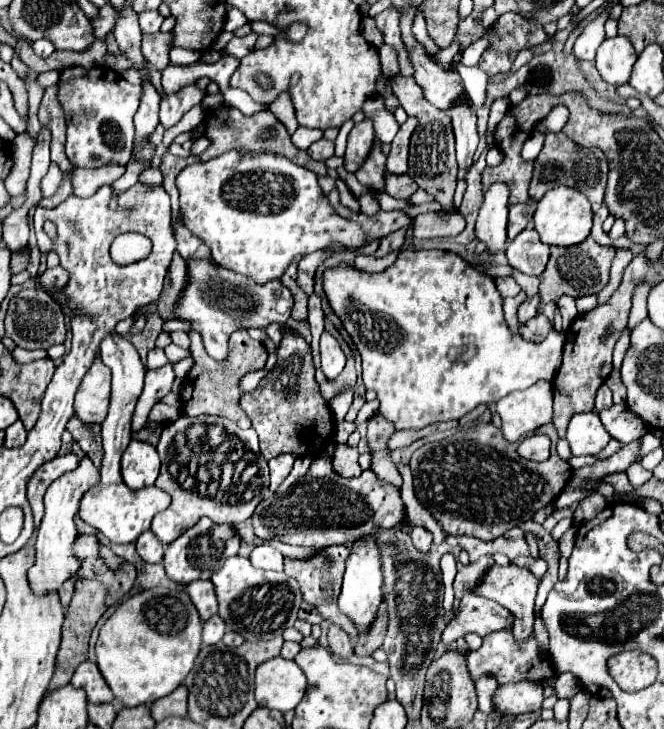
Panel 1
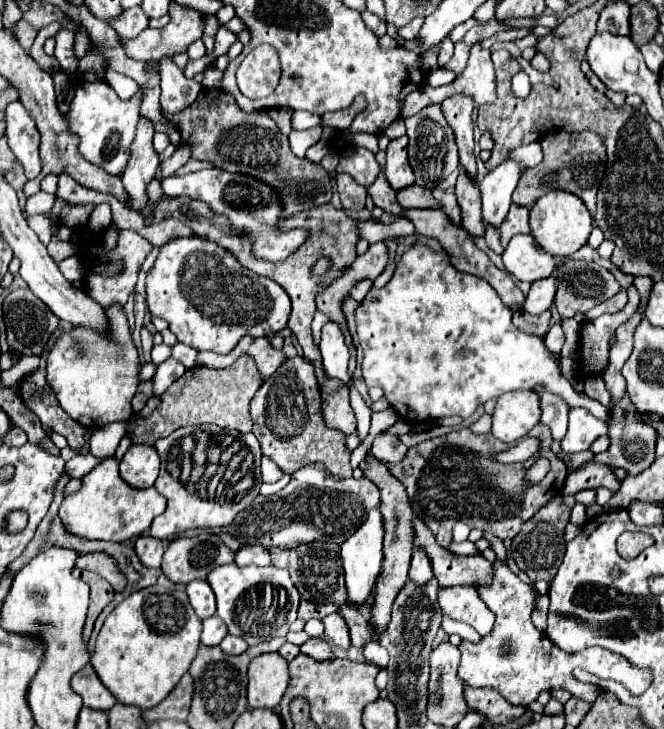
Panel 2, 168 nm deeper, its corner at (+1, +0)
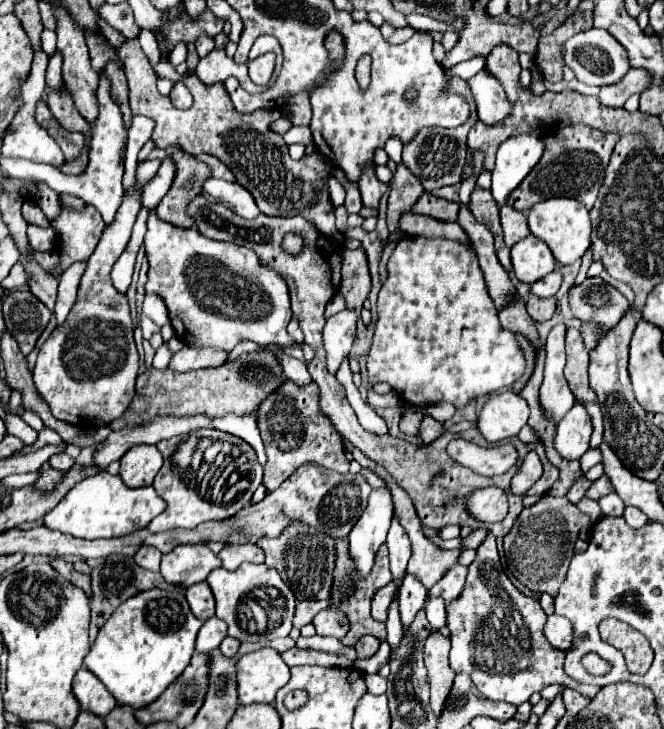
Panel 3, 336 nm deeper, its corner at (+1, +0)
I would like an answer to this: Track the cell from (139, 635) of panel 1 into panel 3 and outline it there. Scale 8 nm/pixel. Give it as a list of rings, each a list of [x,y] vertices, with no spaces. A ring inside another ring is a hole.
[[[161,589],[143,591],[119,605],[119,609],[113,611],[103,629],[99,629],[99,635],[85,657],[85,667],[109,689],[109,693],[119,703],[131,705],[133,709],[141,709],[155,701],[167,689],[167,685],[171,685],[189,665],[191,655],[195,653],[195,637],[201,625],[203,621],[191,613],[183,593]]]

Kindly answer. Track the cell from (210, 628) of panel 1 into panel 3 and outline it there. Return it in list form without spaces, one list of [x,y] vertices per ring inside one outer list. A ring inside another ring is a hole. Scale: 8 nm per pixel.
[[[211,617],[203,623],[197,635],[197,651],[199,653],[211,653],[215,651],[221,641],[227,637],[227,623],[221,621],[219,617]]]

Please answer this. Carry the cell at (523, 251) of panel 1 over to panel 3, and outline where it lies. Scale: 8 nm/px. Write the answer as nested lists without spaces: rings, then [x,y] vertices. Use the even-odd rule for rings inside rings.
[[[529,235],[511,249],[513,271],[521,283],[535,283],[555,269],[555,257],[551,249],[537,237]]]

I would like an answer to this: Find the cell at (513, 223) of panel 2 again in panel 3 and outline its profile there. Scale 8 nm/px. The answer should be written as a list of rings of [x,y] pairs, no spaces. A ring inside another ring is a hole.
[[[511,205],[501,207],[501,225],[503,225],[503,235],[505,235],[507,247],[513,247],[517,241],[531,235],[531,231],[527,227],[525,213],[513,209]]]

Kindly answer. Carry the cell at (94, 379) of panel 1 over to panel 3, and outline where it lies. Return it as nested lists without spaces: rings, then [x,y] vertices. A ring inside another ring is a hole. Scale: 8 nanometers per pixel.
[[[143,161],[137,167],[137,183],[123,197],[119,213],[111,225],[105,227],[103,237],[89,257],[83,273],[79,295],[69,311],[69,317],[57,327],[43,343],[33,369],[33,383],[43,401],[51,407],[51,413],[71,425],[103,427],[121,417],[135,395],[135,379],[139,369],[139,355],[133,341],[133,323],[129,317],[127,297],[117,293],[111,285],[111,265],[123,253],[135,217],[141,209],[141,189],[155,175],[161,161]]]

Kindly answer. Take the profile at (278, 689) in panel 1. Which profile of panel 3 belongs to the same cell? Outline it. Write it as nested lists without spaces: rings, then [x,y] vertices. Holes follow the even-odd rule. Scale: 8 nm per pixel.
[[[259,649],[237,661],[239,703],[273,703],[275,693],[287,685],[289,667],[275,649]]]

